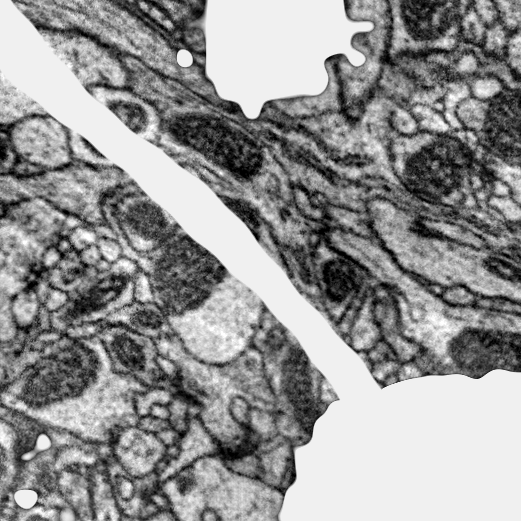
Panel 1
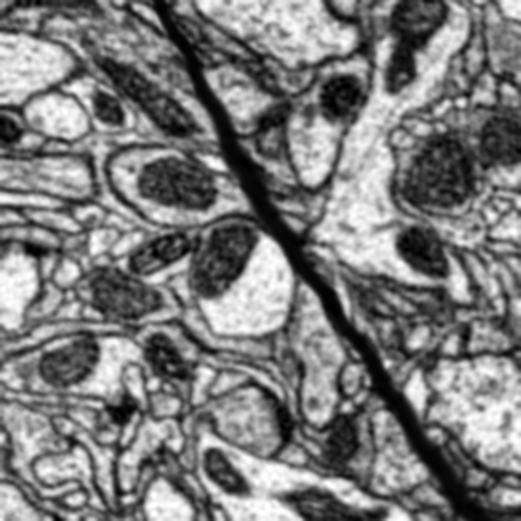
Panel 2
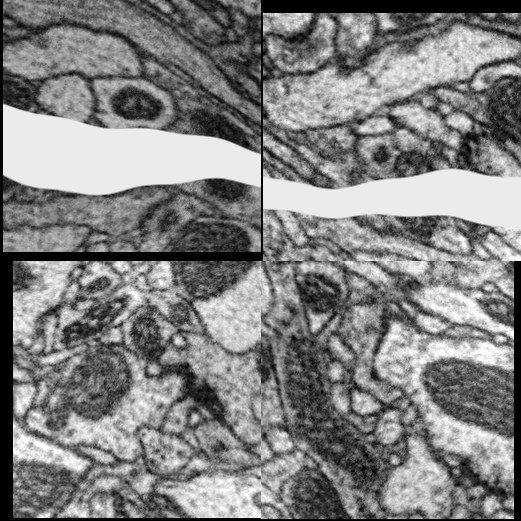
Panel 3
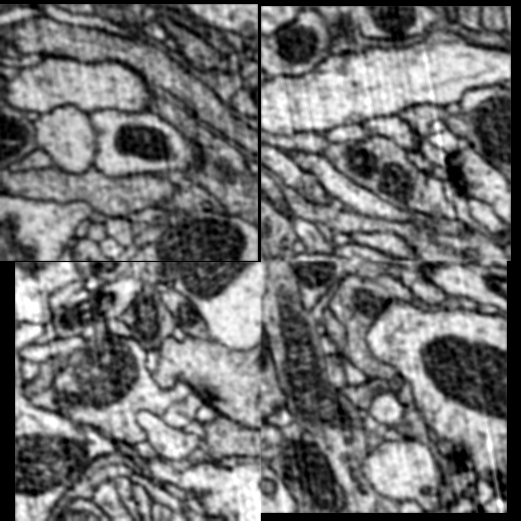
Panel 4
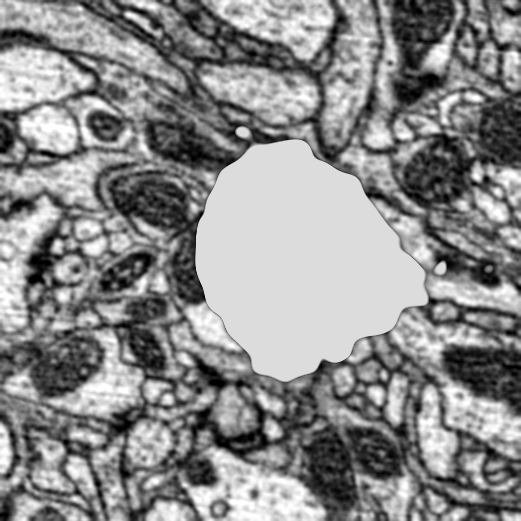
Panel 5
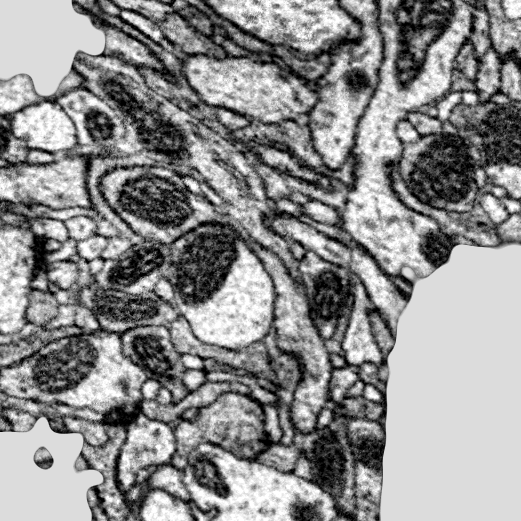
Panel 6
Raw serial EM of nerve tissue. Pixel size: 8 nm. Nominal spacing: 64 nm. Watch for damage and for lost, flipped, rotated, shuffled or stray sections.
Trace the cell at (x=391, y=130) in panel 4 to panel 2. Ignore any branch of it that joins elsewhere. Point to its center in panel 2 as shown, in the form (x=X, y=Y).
(x=418, y=128)

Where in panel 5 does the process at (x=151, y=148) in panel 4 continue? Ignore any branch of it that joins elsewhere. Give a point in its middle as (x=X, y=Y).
(x=103, y=128)

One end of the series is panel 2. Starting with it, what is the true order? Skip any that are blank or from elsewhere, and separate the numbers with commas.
2, 6, 5, 1, 3, 4

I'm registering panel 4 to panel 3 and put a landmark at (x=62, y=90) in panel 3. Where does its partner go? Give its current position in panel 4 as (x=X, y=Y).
(x=55, y=125)

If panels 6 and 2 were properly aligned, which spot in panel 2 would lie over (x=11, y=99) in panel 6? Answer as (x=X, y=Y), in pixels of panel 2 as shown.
(x=24, y=91)

